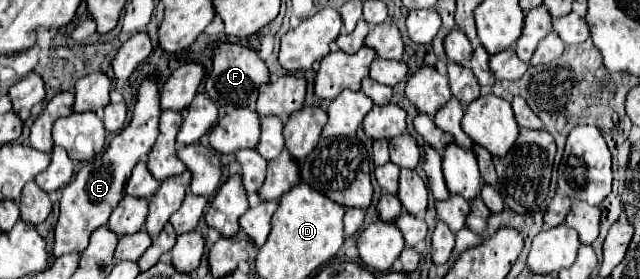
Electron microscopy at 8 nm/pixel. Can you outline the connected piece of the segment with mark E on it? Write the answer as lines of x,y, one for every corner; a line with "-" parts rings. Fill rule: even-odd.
149,77
141,89
137,103
133,107
133,119
125,131
121,131
109,147
103,151
103,155
95,155
89,163
85,163
79,173
73,177
71,183
67,183
61,191
59,201
59,217
55,221
55,243
53,243
53,257
61,257
67,253
83,253
83,249
89,243
89,235
107,225
111,211
119,205
121,197
125,195
125,181
129,179
129,173
133,167
149,153
157,139
157,121
161,115
159,107
159,87
155,77

